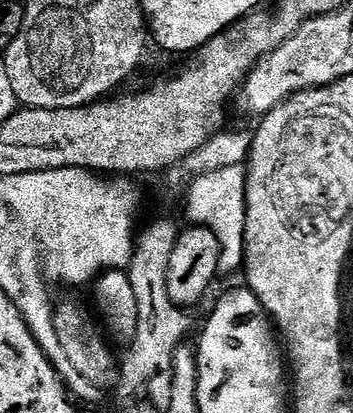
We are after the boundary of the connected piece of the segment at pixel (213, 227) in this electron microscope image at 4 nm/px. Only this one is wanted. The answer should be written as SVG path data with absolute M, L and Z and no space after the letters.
M243 165L206 172L191 179L186 186L188 203L184 214L193 226L208 226L220 245L220 274L232 274L244 265L244 229L246 228L246 176Z

